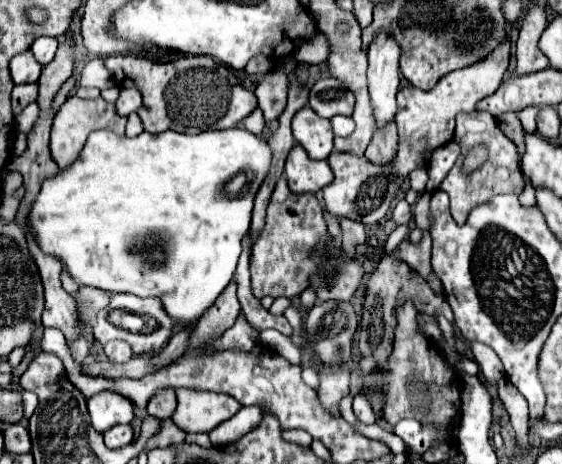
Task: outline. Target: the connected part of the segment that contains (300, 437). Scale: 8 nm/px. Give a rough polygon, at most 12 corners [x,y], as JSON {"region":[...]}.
{"region":[[285,431],[291,443],[309,447],[311,437],[305,431]]}

